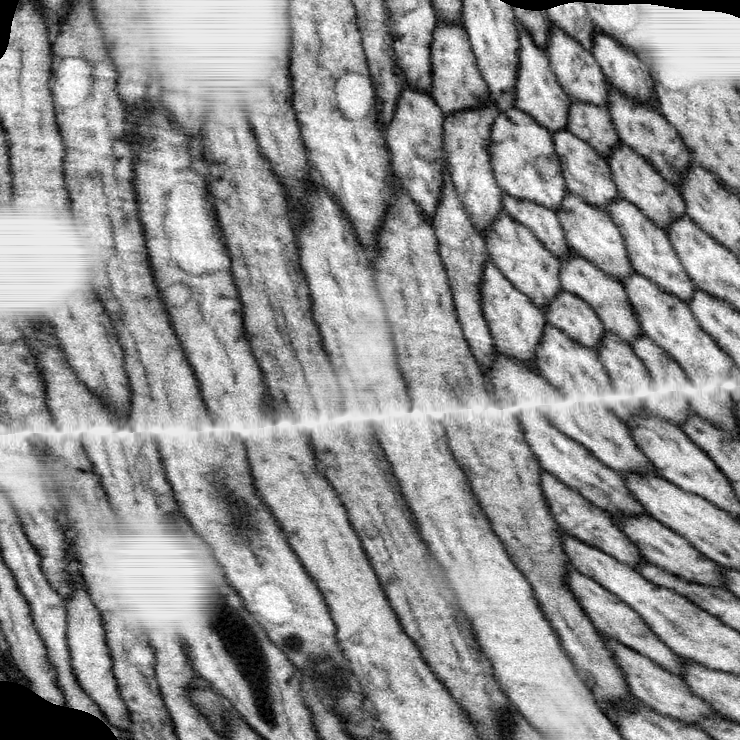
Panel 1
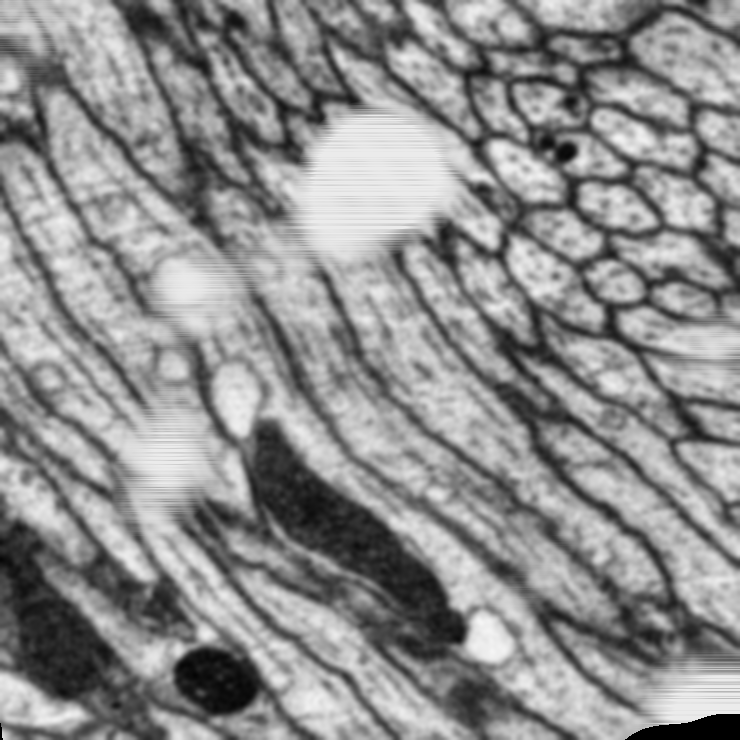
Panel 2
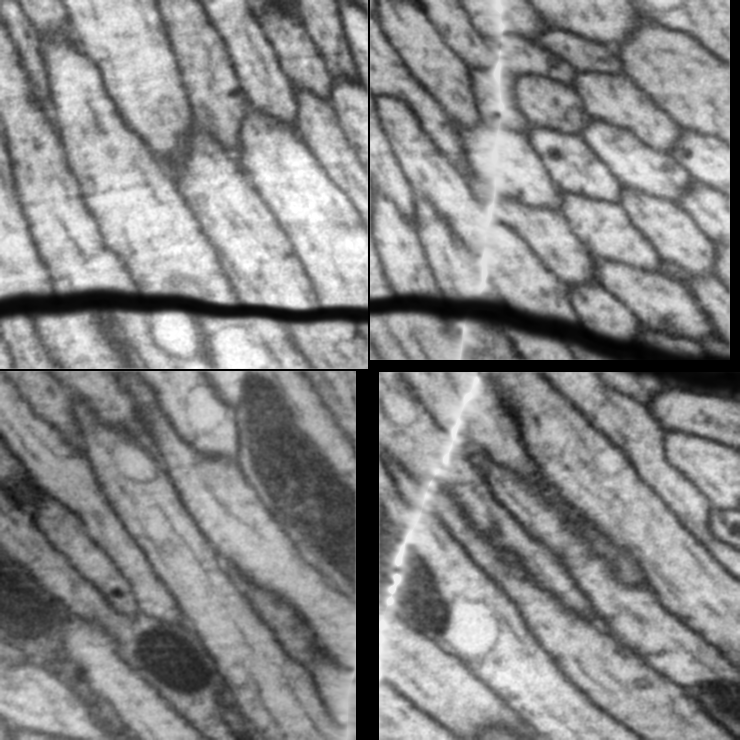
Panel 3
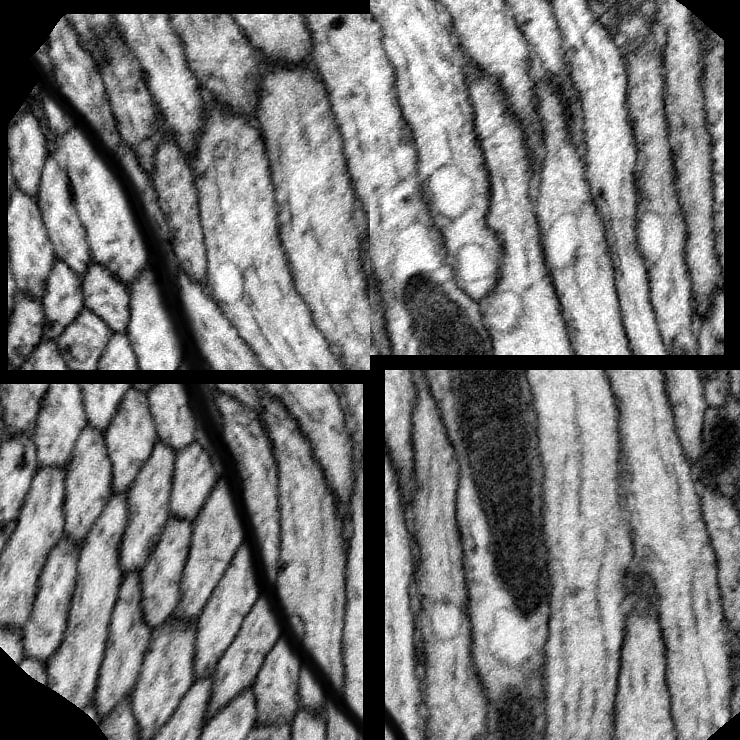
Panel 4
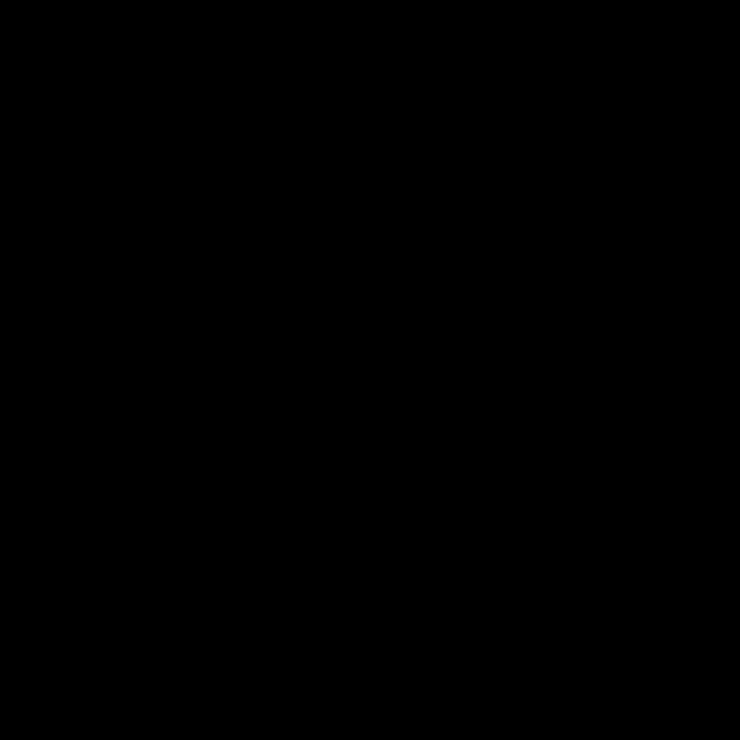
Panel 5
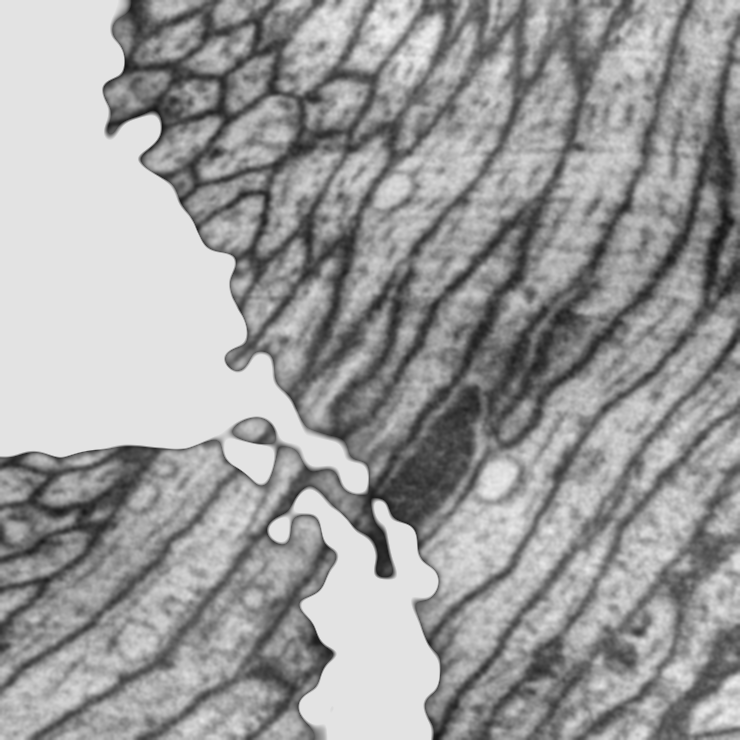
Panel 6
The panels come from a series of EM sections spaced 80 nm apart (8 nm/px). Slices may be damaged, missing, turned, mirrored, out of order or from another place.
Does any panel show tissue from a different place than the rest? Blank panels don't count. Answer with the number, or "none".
none

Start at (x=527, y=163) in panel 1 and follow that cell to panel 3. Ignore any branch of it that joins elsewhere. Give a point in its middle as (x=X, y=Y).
(x=507, y=158)

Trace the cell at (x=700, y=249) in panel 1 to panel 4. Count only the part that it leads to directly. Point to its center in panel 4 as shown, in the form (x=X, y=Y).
(x=16, y=584)

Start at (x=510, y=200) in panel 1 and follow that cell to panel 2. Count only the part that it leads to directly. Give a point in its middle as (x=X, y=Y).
(x=563, y=229)

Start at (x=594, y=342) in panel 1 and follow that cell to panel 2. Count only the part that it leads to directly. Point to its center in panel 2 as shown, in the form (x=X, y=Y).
(x=614, y=282)

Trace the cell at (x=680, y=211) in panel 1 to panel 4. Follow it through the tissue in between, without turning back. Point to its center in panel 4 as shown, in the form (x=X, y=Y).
(x=62, y=421)

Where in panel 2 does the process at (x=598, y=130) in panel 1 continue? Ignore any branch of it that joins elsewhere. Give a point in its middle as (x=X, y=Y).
(x=549, y=108)

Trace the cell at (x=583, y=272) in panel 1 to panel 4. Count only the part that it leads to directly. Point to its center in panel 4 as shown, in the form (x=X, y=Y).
(x=148, y=507)

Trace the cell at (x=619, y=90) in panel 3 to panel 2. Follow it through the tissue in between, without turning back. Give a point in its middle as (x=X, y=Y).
(x=654, y=100)

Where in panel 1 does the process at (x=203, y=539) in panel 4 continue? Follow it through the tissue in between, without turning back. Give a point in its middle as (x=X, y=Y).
(x=579, y=372)

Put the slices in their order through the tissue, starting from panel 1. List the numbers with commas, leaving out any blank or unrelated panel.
1, 6, 4, 3, 2

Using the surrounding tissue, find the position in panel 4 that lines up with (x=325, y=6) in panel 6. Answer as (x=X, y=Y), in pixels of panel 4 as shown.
(x=78, y=176)

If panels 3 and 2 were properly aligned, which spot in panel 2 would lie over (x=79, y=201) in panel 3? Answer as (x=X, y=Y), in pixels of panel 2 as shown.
(x=62, y=196)

